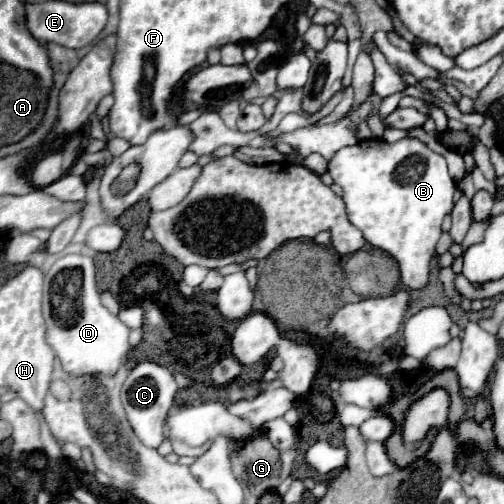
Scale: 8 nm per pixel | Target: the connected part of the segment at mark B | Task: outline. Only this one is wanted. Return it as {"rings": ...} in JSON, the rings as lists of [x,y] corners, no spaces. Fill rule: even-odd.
{"rings":[[[414,137],[396,143],[366,139],[340,149],[328,161],[328,173],[344,191],[342,199],[350,223],[362,231],[372,247],[390,253],[398,261],[406,287],[422,289],[428,283],[434,245],[442,235],[442,219],[454,207],[456,183],[448,175],[446,159]]]}

